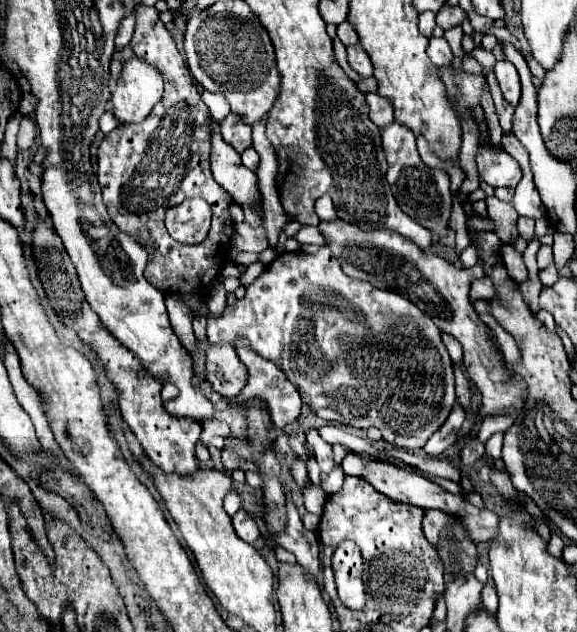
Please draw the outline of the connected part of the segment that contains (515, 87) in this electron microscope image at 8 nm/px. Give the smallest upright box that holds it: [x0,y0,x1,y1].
[495,61,521,107]

